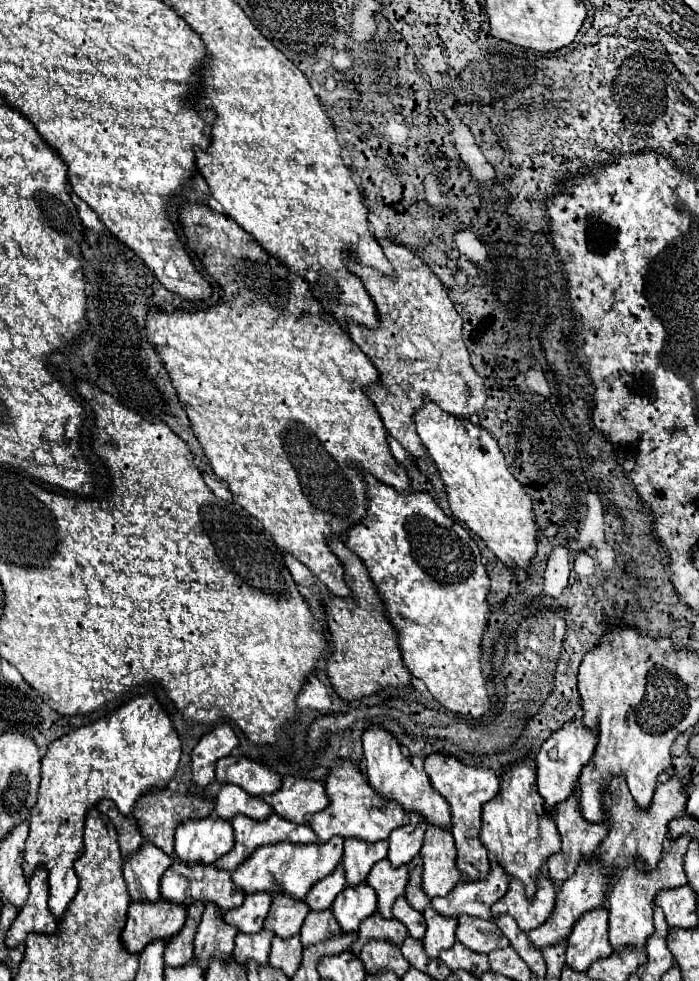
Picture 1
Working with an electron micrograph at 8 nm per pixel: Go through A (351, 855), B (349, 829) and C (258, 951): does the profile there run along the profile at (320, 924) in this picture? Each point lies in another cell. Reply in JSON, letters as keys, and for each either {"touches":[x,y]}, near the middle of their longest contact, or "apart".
{"A":"apart","B":"apart","C":"apart"}

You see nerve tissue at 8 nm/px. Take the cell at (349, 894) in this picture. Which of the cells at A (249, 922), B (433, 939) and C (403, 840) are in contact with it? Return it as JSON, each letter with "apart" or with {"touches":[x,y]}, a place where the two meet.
{"A":"apart","B":"apart","C":"apart"}

